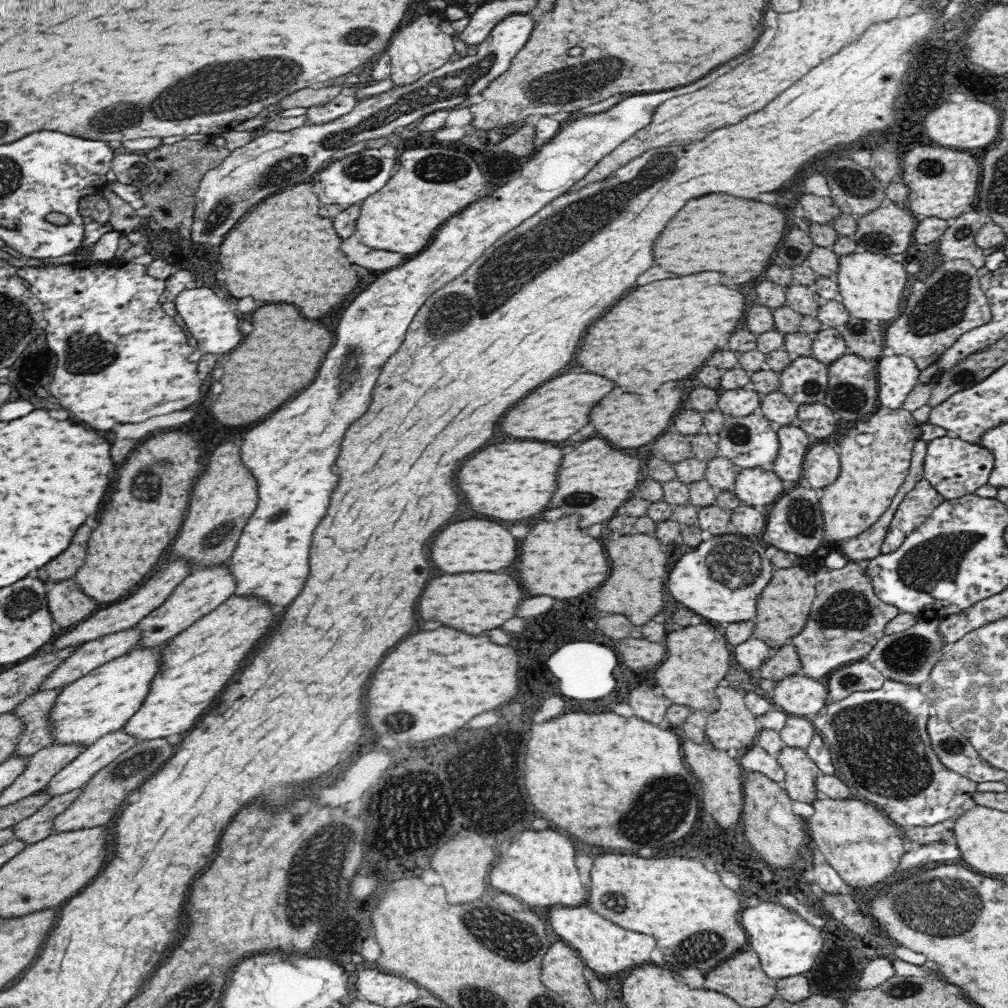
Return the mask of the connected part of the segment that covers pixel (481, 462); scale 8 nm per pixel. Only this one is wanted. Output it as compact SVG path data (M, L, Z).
M502 442L488 446L466 460L456 474L456 482L472 510L500 520L522 520L542 512L550 502L556 492L560 458L560 448L548 446L546 442Z

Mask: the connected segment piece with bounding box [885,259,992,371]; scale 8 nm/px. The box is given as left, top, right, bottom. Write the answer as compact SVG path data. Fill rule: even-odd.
M964 259L944 260L942 264L936 266L926 280L916 281L912 284L912 293L904 304L904 310L886 330L885 346L892 348L895 355L908 356L920 371L935 364L942 354L952 347L956 340L959 340L960 336L969 330L988 324L988 321L992 320L988 297L980 289L979 282L978 271L970 261Z

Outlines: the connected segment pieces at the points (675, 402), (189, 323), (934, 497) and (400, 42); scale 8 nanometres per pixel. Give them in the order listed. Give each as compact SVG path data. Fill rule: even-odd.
M660 388L650 396L638 394L620 394L618 398L604 396L596 408L592 408L590 424L596 428L596 434L608 440L614 448L638 448L650 444L654 438L671 429L674 412L682 408L682 392L676 388Z
M196 287L178 292L173 300L177 314L182 316L189 334L198 341L199 350L204 354L224 354L236 348L242 342L242 334L238 330L238 316L230 306L230 300L220 298L218 292L208 287Z
M926 479L918 480L916 486L898 504L892 522L886 530L880 555L896 552L903 540L910 536L944 500L945 498Z
M430 9L428 13L421 15L410 26L402 28L394 40L388 46L388 56L391 62L392 87L399 87L412 84L420 80L422 75L428 74L441 66L444 66L454 54L455 35L447 35L442 32L440 23L446 20L444 10Z

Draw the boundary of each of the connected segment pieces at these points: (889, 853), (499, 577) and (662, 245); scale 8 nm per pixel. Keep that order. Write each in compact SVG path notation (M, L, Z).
M824 798L814 800L814 815L806 823L809 837L816 841L817 849L825 860L856 888L872 888L893 877L902 858L904 842L901 827L896 826L883 812L869 801L851 798Z
M464 572L460 576L452 574L430 580L430 584L424 588L420 596L418 614L424 620L442 622L444 626L456 628L460 632L480 634L516 616L516 606L520 600L522 588L514 578L494 572Z
M712 194L690 200L684 210L676 212L676 216L666 224L664 232L656 238L656 264L666 272L674 272L678 276L694 274L694 272L720 272L723 278L719 281L728 286L746 283L758 276L768 264L770 256L776 250L776 244L786 234L786 216L780 208L762 204L756 200L740 200L728 194Z

